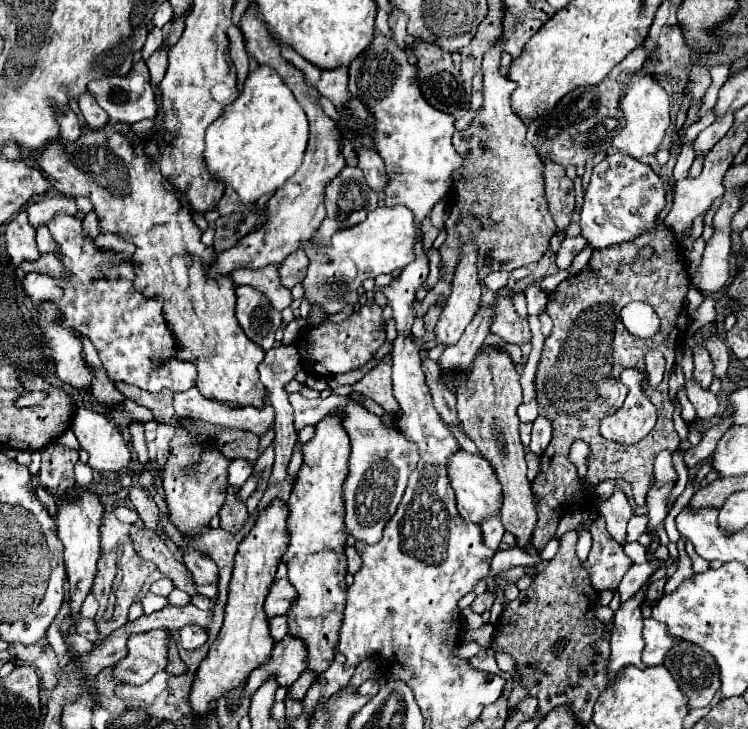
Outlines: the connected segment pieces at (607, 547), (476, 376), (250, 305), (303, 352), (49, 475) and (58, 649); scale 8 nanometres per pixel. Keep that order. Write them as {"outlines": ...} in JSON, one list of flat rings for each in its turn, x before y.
{"outlines":[[[598,516,588,530,592,534,592,548,588,560,582,562,582,566,588,570,592,588,598,592,616,590,622,576,632,566,632,560,624,554,622,546,614,542,608,534,604,516]],[[486,348,482,354,478,354,470,370,470,378,466,378,466,386,462,386,456,398,458,418,462,420,466,434,476,442,482,456,494,466,494,472,502,484,504,502,500,508,500,520,504,528,518,538,518,546,522,548,526,542,530,542,538,518,532,504,532,486,526,478,526,452,518,436,520,420,516,410,522,404,522,388,510,356,494,348]],[[236,286,236,318,244,334,268,352,274,344,274,334,282,326,282,314,272,308,270,300,252,286]],[[368,300,364,306,360,306,358,312,354,312,350,318,342,322,328,322,322,326,306,328,304,334,298,338,298,354,302,358,302,368,308,374,316,376,334,376,334,374,344,374,360,368,366,364,378,348,384,344,386,332,384,332,384,318,382,318,382,308,376,306,372,300]],[[52,442,42,450,40,484,52,494,64,494,74,490,74,464,78,462,78,450]],[[51,624,46,632,46,636,57,656,60,659,65,658,67,656,68,650,62,639,59,628,55,624]]]}

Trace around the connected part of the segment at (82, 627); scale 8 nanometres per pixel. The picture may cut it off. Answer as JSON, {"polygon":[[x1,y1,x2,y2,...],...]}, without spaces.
{"polygon":[[80,618,80,622,78,622,78,634,84,636,84,638,88,638,90,642,96,642,100,634,98,634,94,618]]}

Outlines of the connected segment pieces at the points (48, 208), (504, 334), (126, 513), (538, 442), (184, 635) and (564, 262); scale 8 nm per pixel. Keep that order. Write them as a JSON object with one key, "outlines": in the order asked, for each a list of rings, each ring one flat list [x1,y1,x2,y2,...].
{"outlines":[[[62,196,40,198,40,200,30,202,28,208,26,208,32,226,48,224,50,218,54,218,54,214,56,214,58,210,68,210,68,214,76,214,76,212,78,212,74,198,62,198]],[[500,298,498,302,498,314,494,314,492,332,500,336,508,344,528,344,532,338,532,332,528,328,528,320,518,316,510,298]],[[114,505,113,512,119,518,119,520,129,525,135,523,139,519,137,512,128,507]],[[538,416,534,420,534,428,532,428,532,442,530,442,530,450,534,454,544,454,546,446,552,440,552,422,544,416]],[[188,624,180,630,180,646,186,650,196,650,196,648,204,646,206,640,208,640,206,632,196,624]],[[580,234,580,236,574,236,574,238,568,238,568,236,566,236,566,238,562,240,562,244,560,244,558,254,556,254,556,266,558,266,558,270,570,268,574,256,576,256,584,246,586,246,586,238,584,238,582,234]]]}

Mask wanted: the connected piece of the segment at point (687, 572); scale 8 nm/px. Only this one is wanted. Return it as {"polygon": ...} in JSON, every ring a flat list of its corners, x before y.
{"polygon":[[680,539,677,542,679,552,679,564,674,575,668,580,664,587,664,594,670,594,686,579,694,575,692,561,685,551,685,541]]}

